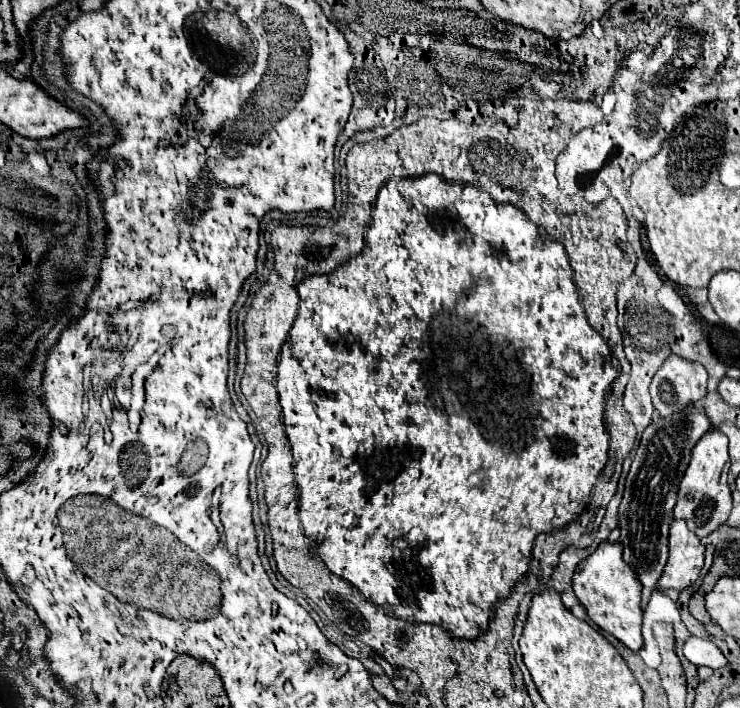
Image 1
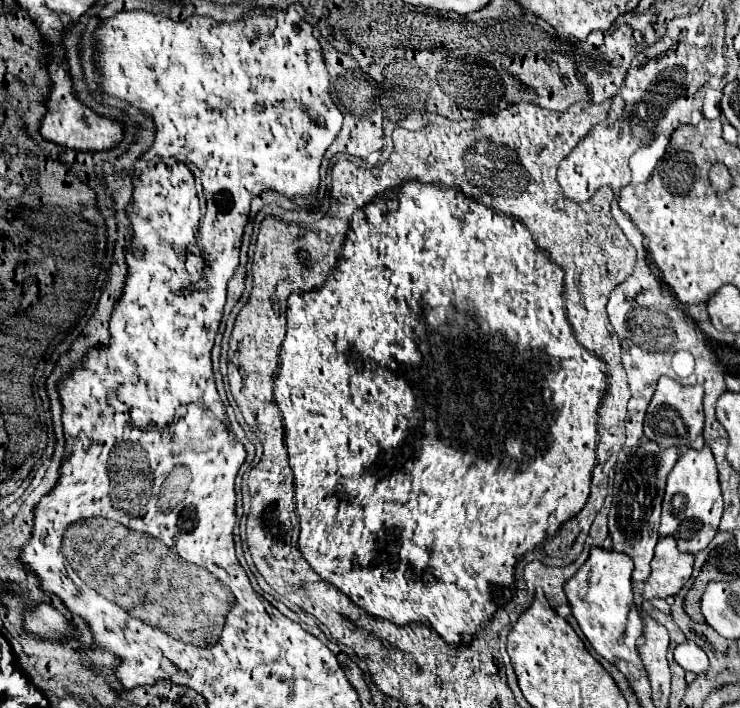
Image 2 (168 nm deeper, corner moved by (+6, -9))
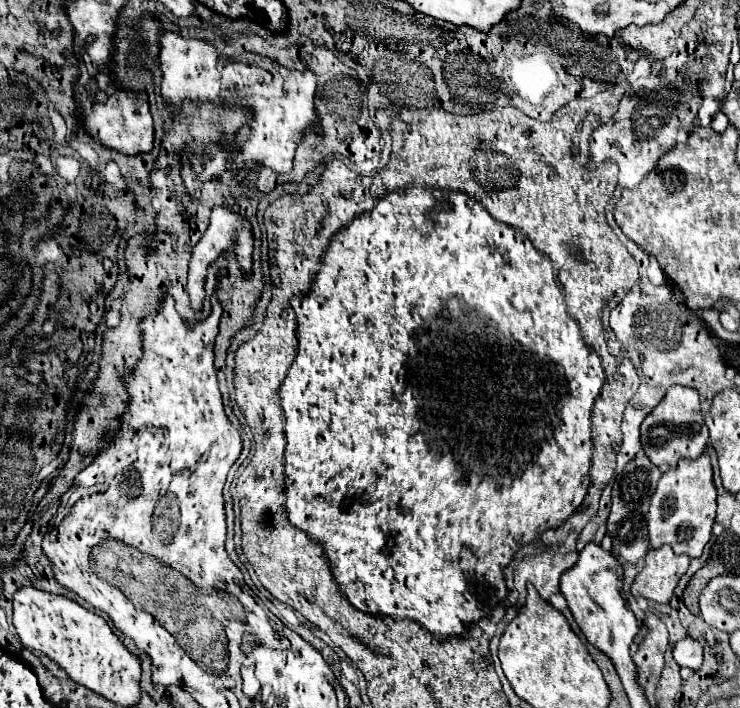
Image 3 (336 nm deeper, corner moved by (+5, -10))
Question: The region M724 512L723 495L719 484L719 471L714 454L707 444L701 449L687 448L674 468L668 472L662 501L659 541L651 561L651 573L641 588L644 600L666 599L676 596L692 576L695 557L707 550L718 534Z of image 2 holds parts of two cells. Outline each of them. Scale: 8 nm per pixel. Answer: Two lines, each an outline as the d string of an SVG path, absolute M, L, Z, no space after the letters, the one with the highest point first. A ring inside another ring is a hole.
M705 444L701 449L685 449L667 475L660 525L657 527L659 538L672 536L681 553L696 557L703 550L707 550L718 534L723 512L719 471L710 447Z
M672 536L661 537L651 561L651 573L641 588L644 600L676 596L692 576L695 556L678 550Z

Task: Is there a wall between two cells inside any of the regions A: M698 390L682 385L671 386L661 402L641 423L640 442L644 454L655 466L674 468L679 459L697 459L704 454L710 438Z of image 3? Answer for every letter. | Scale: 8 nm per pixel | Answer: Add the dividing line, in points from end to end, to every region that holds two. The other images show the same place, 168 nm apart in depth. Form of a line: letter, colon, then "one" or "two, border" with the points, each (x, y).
A: one

